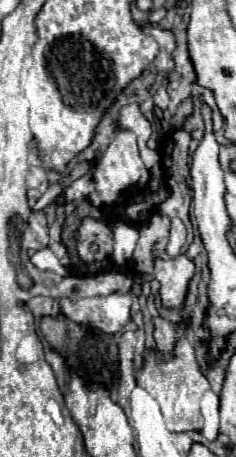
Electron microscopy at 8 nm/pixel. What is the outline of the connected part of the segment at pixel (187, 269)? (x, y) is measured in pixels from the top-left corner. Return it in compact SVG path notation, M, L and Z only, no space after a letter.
M185 254L177 258L155 258L155 280L161 284L159 298L163 308L183 308L183 302L187 298L187 286L191 278L195 276L195 264Z

